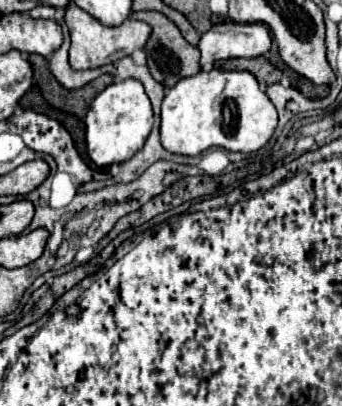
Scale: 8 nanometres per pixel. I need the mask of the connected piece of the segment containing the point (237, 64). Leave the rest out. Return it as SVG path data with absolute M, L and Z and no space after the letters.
M265 57L227 59L227 61L221 61L219 67L225 71L233 71L233 69L235 71L249 71L263 85L273 85L273 83L279 83L279 79L281 79L281 71L277 67L273 67Z

